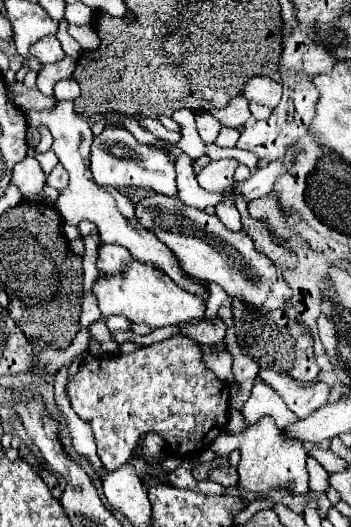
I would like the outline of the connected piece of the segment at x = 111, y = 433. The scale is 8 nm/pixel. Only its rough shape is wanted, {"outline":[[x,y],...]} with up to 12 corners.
{"outline":[[171,336],[91,358],[69,380],[109,472],[141,436],[195,458],[229,384]]}

